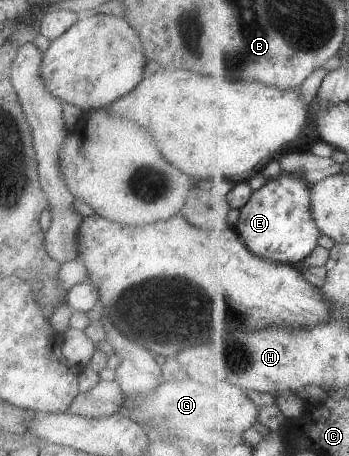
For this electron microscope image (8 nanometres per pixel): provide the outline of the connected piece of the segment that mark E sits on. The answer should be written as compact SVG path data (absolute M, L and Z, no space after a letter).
M279 175L269 179L234 215L232 224L245 245L259 257L299 267L302 267L305 257L319 246L323 235L311 211L311 185L305 183L303 177L297 179L297 175Z

